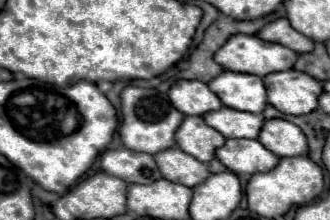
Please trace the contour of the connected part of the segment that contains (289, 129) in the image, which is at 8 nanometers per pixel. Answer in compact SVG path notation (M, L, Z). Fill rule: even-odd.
M265 120L257 140L277 156L305 156L309 152L303 130L289 120Z

